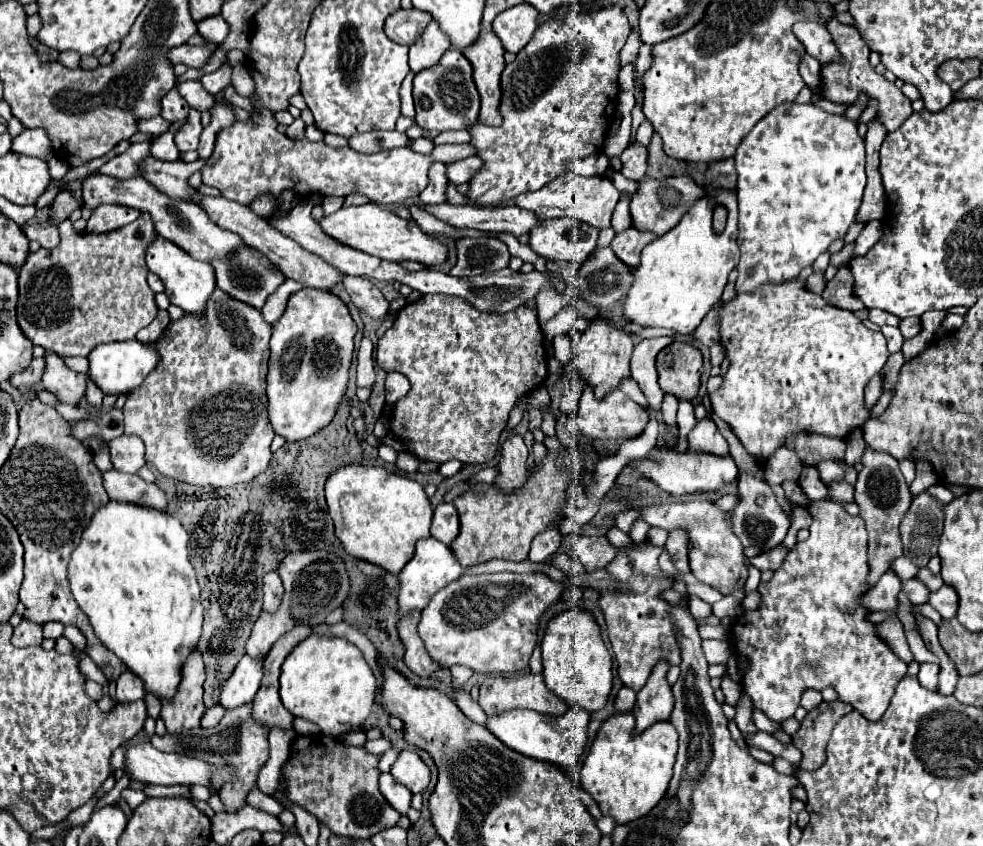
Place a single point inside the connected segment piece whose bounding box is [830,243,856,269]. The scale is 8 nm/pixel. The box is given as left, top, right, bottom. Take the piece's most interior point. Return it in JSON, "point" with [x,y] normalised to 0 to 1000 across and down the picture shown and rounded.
{"point":[862,299]}

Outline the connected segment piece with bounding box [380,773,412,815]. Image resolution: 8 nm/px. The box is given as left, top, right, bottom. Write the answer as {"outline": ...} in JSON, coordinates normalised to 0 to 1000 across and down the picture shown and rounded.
{"outline":[[[389,914],[389,916],[387,916],[387,935],[389,935],[389,940],[393,942],[393,947],[395,947],[405,961],[409,961],[409,963],[415,961],[419,937],[417,937],[411,928],[403,926],[397,914]]]}

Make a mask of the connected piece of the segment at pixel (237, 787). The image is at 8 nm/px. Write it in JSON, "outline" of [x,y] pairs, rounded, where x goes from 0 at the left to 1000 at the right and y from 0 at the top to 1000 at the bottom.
{"outline":[[[256,831],[232,838],[228,850],[216,862],[201,859],[201,862],[193,862],[189,866],[181,866],[181,869],[169,866],[165,871],[157,866],[155,881],[161,888],[195,892],[195,895],[203,895],[203,897],[216,900],[220,904],[226,904],[226,902],[238,904],[240,907],[240,921],[236,923],[236,928],[232,926],[230,930],[226,930],[222,935],[222,942],[224,942],[224,947],[228,952],[228,959],[232,959],[232,961],[240,961],[242,956],[246,956],[250,952],[250,940],[254,937],[254,933],[260,930],[262,911],[273,900],[273,866],[271,866],[271,862],[267,857],[262,857],[256,850]]]}

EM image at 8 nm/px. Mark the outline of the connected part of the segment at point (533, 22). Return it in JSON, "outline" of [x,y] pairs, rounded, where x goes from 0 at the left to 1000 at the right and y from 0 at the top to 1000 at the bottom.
{"outline":[[[529,4],[507,18],[501,32],[509,44],[513,58],[519,63],[527,63],[537,53],[547,32],[547,13],[537,4]]]}

